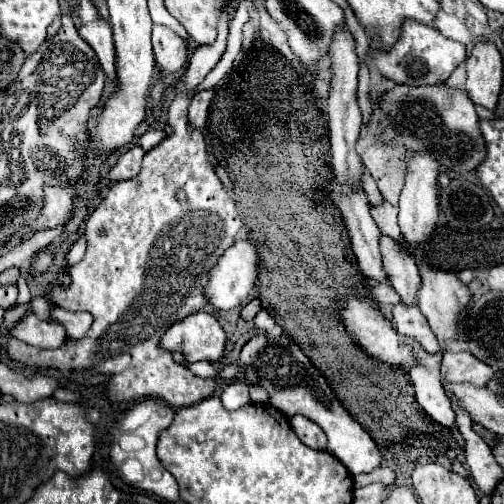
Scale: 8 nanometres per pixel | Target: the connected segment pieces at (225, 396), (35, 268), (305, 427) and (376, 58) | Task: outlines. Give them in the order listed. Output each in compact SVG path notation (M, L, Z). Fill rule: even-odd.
M244 383L228 385L220 397L222 397L222 403L226 409L238 409L246 403L251 403L248 385L244 385Z
M40 251L34 255L32 261L32 273L44 273L52 265L52 253L50 251Z
M294 415L294 433L300 437L300 441L312 449L326 449L326 433L308 417Z
M408 19L402 25L400 39L392 51L384 53L378 51L376 45L372 45L370 63L390 81L394 83L406 83L406 85L438 85L444 83L452 71L466 59L466 47L458 41L446 39L438 29L430 25L422 25L418 21Z

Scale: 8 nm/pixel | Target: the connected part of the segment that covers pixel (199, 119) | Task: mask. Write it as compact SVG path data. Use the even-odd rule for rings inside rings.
M212 89L200 91L190 101L190 107L188 107L188 125L190 125L190 129L202 129L206 125L208 107L210 107L210 101L212 101L212 93L214 93Z

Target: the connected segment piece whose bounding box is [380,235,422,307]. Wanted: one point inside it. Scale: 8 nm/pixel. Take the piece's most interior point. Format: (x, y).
(403, 273)

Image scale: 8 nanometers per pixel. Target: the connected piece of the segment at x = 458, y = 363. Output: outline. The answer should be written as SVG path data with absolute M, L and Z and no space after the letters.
M446 351L442 357L440 373L444 373L446 379L450 379L450 383L470 381L478 387L486 385L494 375L492 367L486 365L484 361L476 359L470 351L462 351L462 353Z

